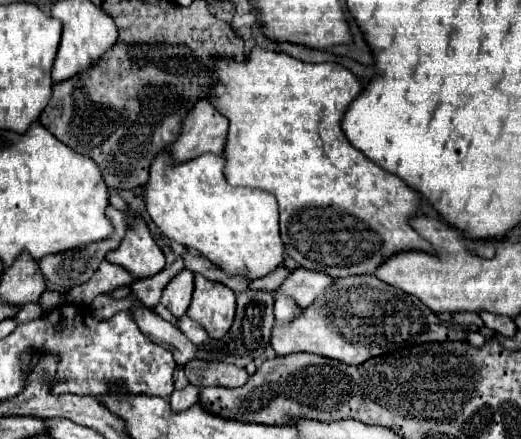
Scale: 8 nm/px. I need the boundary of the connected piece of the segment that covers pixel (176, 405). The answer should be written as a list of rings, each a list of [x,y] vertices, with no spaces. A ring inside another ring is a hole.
[[[187,386],[183,390],[175,390],[171,396],[169,396],[169,406],[173,412],[181,412],[181,410],[187,410],[191,408],[193,404],[197,404],[197,392],[199,388],[197,386]]]

